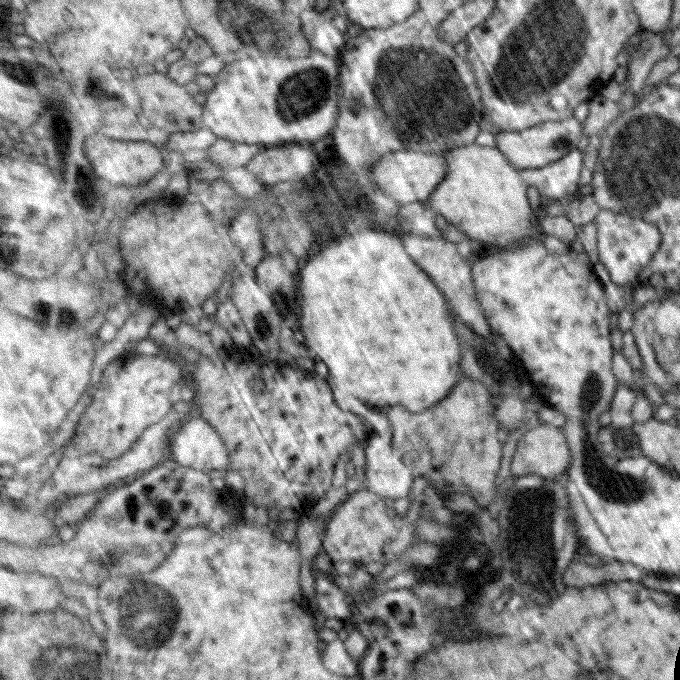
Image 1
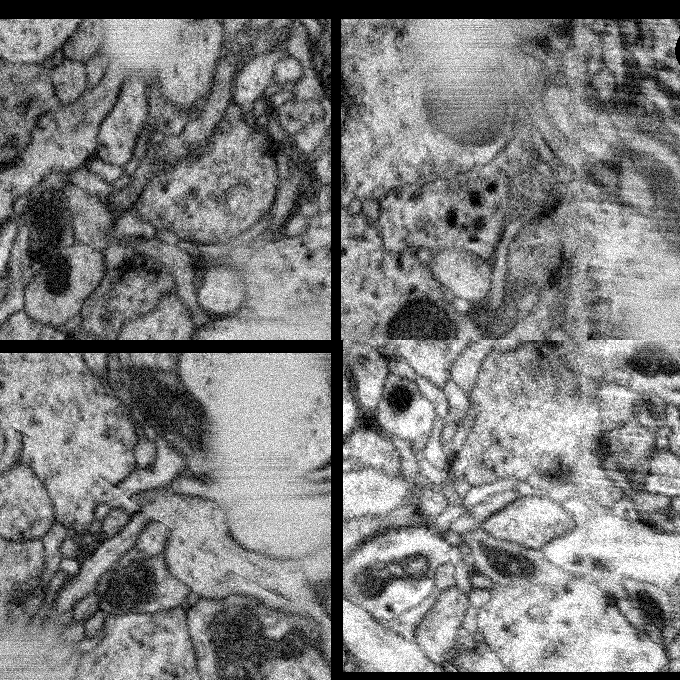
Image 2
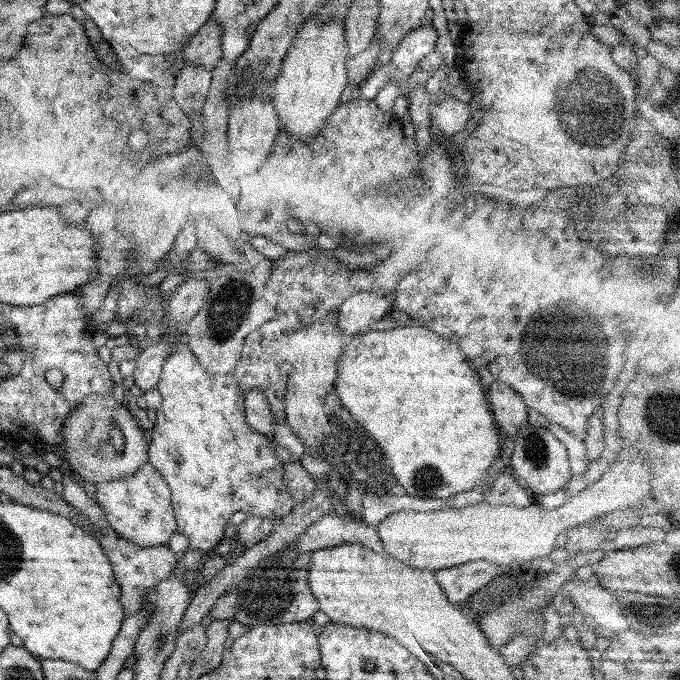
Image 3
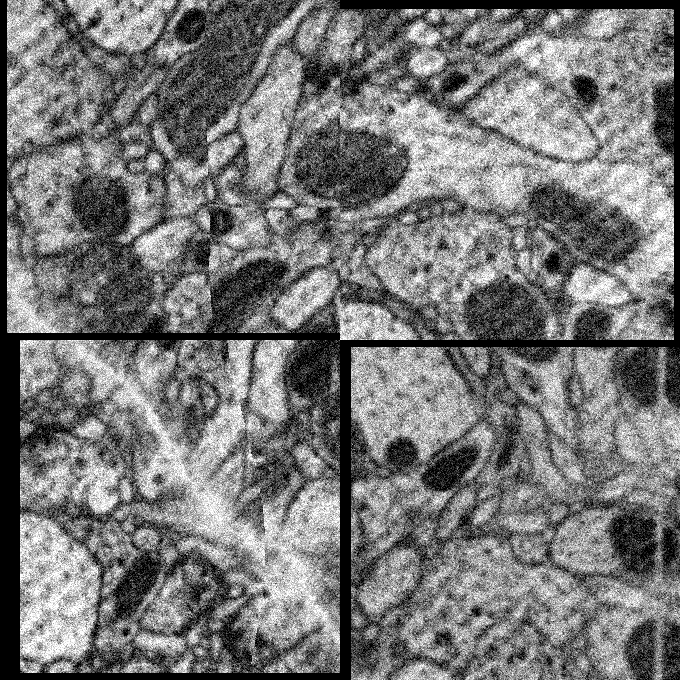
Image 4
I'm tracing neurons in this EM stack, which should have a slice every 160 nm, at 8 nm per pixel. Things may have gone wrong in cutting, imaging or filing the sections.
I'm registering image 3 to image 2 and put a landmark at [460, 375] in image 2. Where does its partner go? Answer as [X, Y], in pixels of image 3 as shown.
[588, 416]

